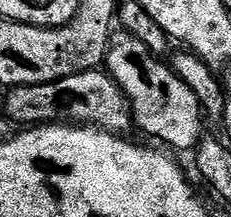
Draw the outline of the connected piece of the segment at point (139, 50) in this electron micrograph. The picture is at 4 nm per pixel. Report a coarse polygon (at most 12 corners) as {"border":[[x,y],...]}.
{"border":[[117,30],[106,70],[157,144],[195,152],[206,116],[161,56]]}

